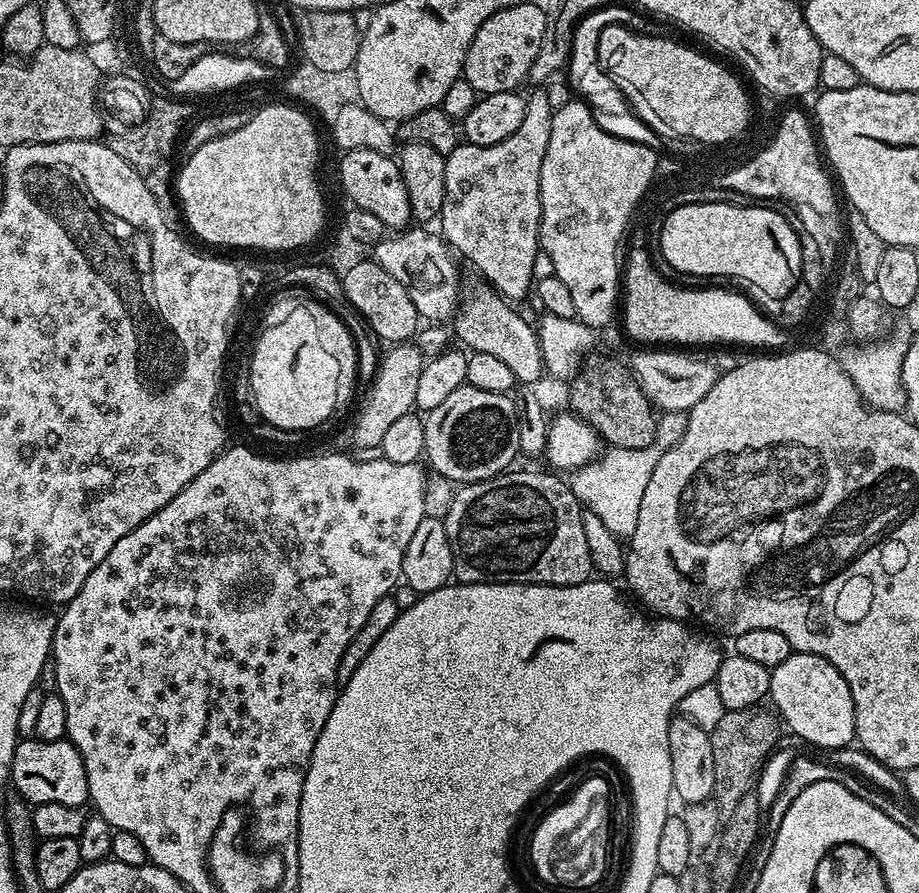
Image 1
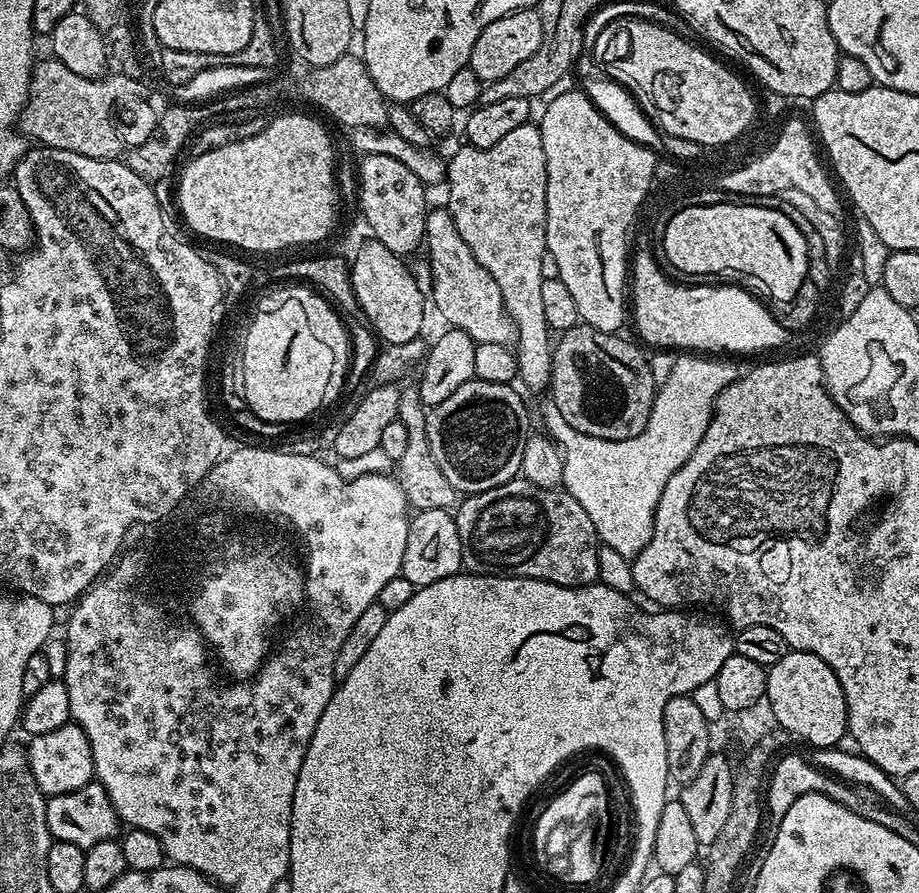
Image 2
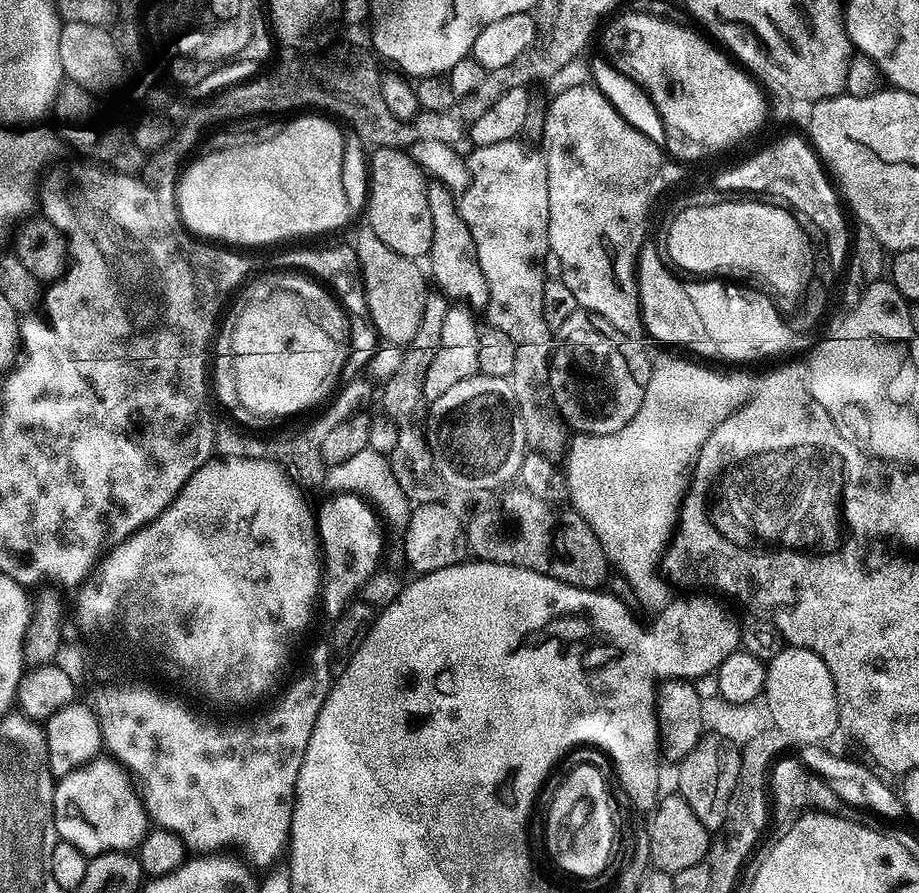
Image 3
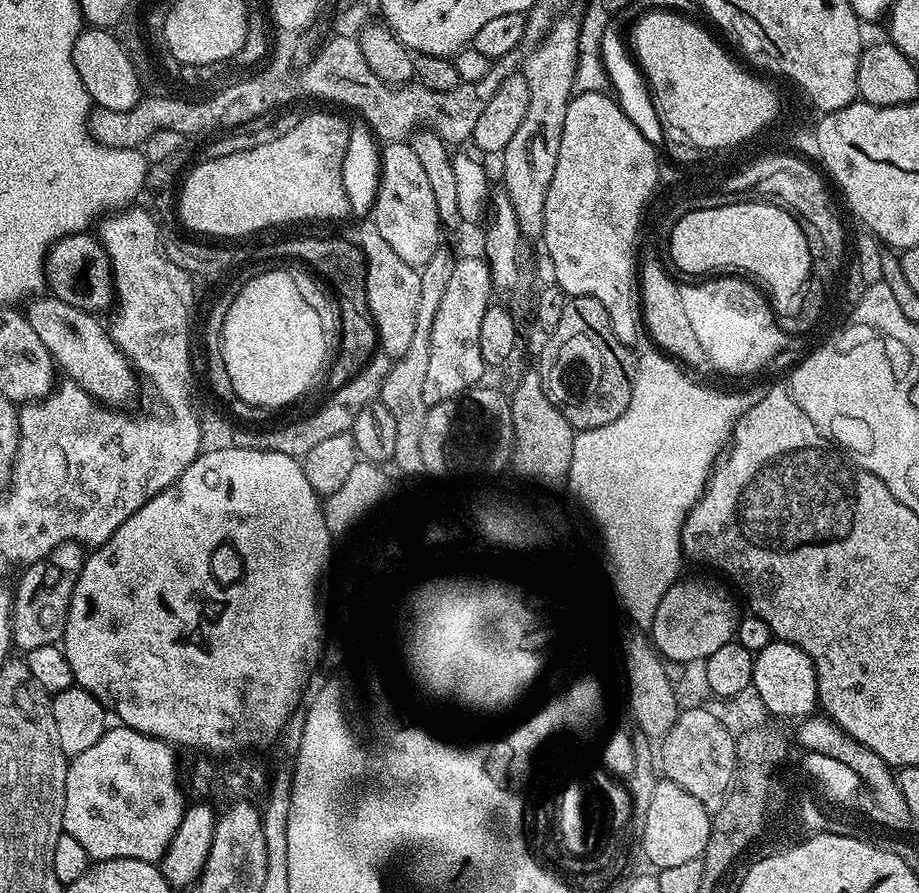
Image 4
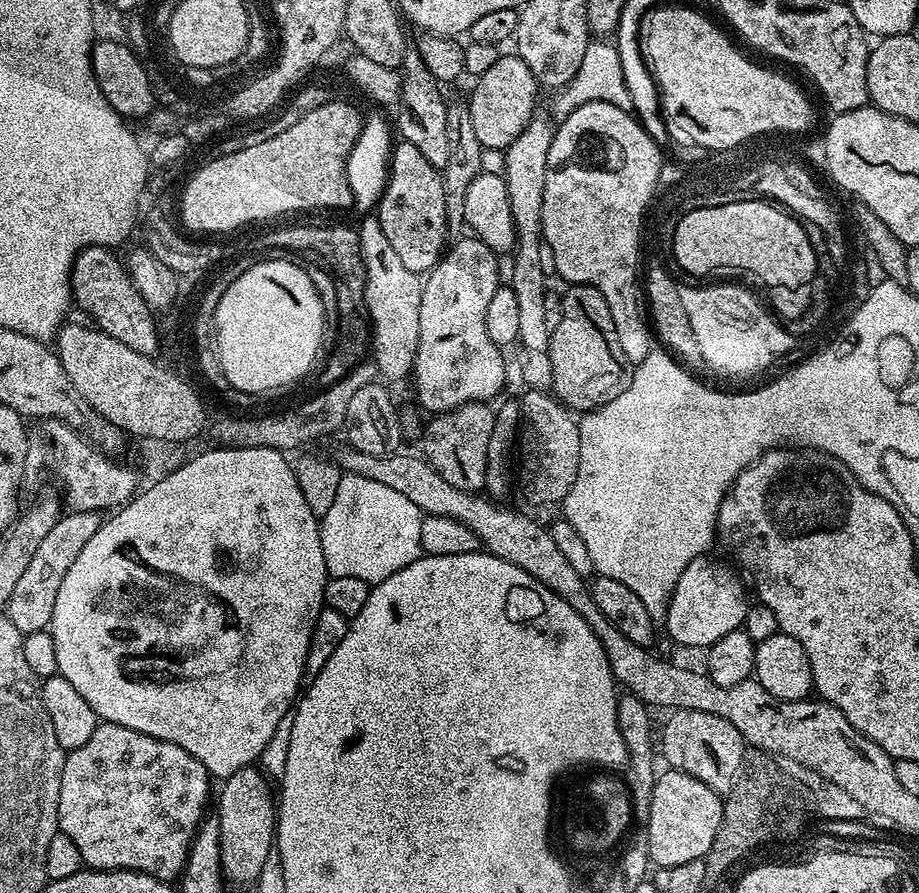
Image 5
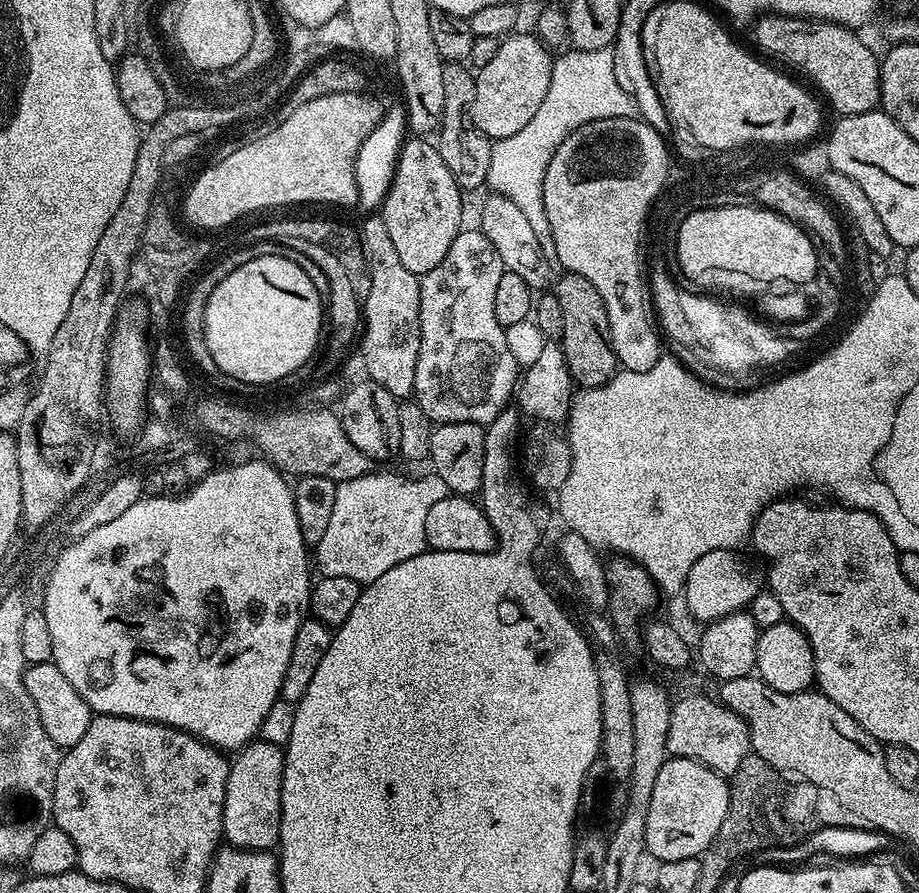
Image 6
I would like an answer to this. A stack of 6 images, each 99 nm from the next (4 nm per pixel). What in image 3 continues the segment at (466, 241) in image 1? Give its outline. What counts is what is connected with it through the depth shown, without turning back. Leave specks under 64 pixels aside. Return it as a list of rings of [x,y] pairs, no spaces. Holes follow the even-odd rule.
[[[507,140],[506,142],[498,142],[491,146],[484,146],[472,150],[472,154],[467,155],[468,170],[470,176],[470,184],[465,189],[464,193],[459,197],[458,203],[460,205],[460,213],[463,221],[470,229],[470,234],[475,244],[475,253],[478,254],[479,266],[484,274],[487,282],[487,292],[489,298],[484,307],[484,314],[488,321],[487,325],[491,328],[502,330],[503,333],[510,335],[511,342],[514,343],[514,370],[511,372],[509,381],[514,390],[515,402],[518,403],[519,413],[522,414],[523,429],[526,433],[526,442],[529,451],[544,456],[547,459],[556,460],[567,451],[567,446],[570,442],[570,432],[564,423],[564,419],[560,416],[556,406],[552,400],[552,387],[549,384],[549,366],[551,364],[551,353],[554,347],[554,334],[552,329],[546,324],[546,320],[542,315],[542,286],[545,282],[544,275],[544,259],[549,255],[550,249],[548,247],[548,227],[549,227],[549,184],[548,184],[548,170],[547,165],[537,160],[536,157],[528,154],[520,145],[519,141]]]

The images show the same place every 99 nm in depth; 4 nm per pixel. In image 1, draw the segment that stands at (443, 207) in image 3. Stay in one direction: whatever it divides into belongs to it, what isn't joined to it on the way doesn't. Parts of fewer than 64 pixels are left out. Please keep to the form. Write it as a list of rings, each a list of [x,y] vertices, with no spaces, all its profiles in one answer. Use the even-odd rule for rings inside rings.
[[[488,282],[468,283],[461,291],[457,314],[452,322],[455,337],[469,348],[469,351],[493,354],[501,359],[519,383],[534,382],[544,374],[544,359],[541,354],[540,337],[537,329],[527,326],[527,320],[520,316],[508,300],[503,298]]]

